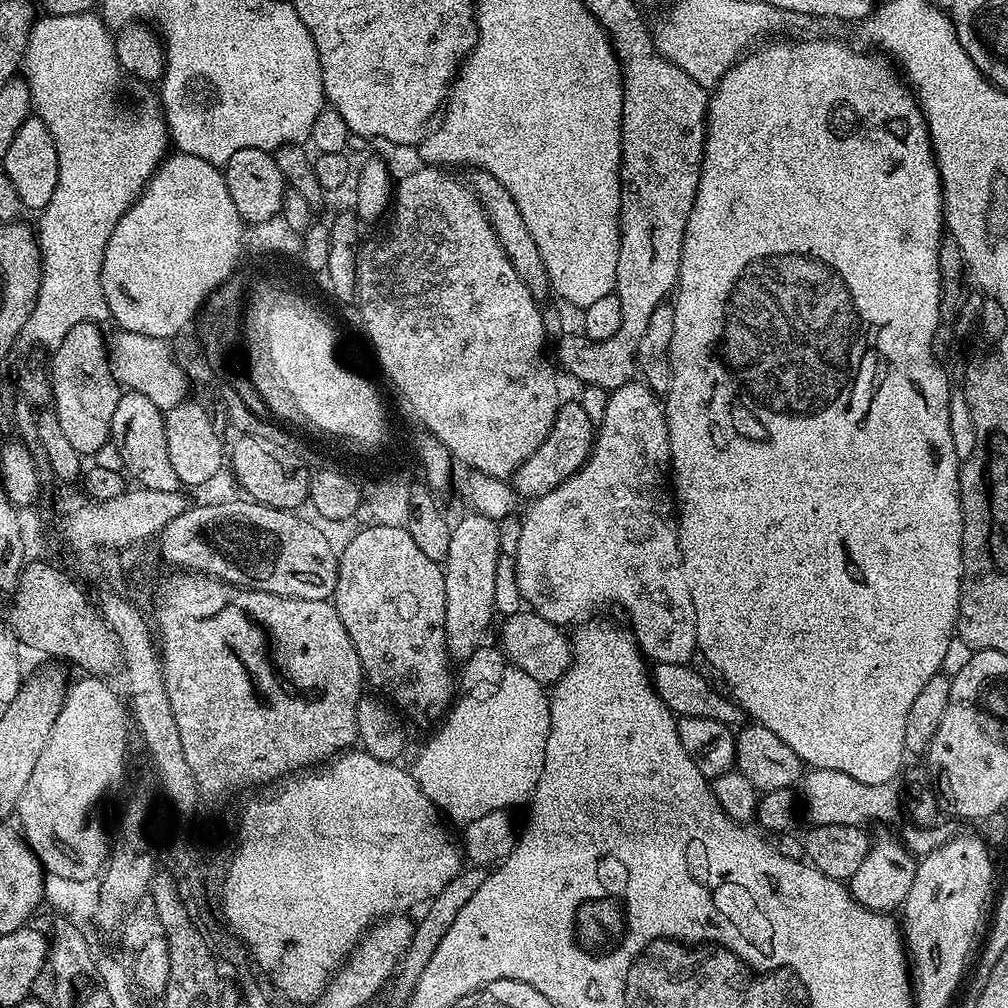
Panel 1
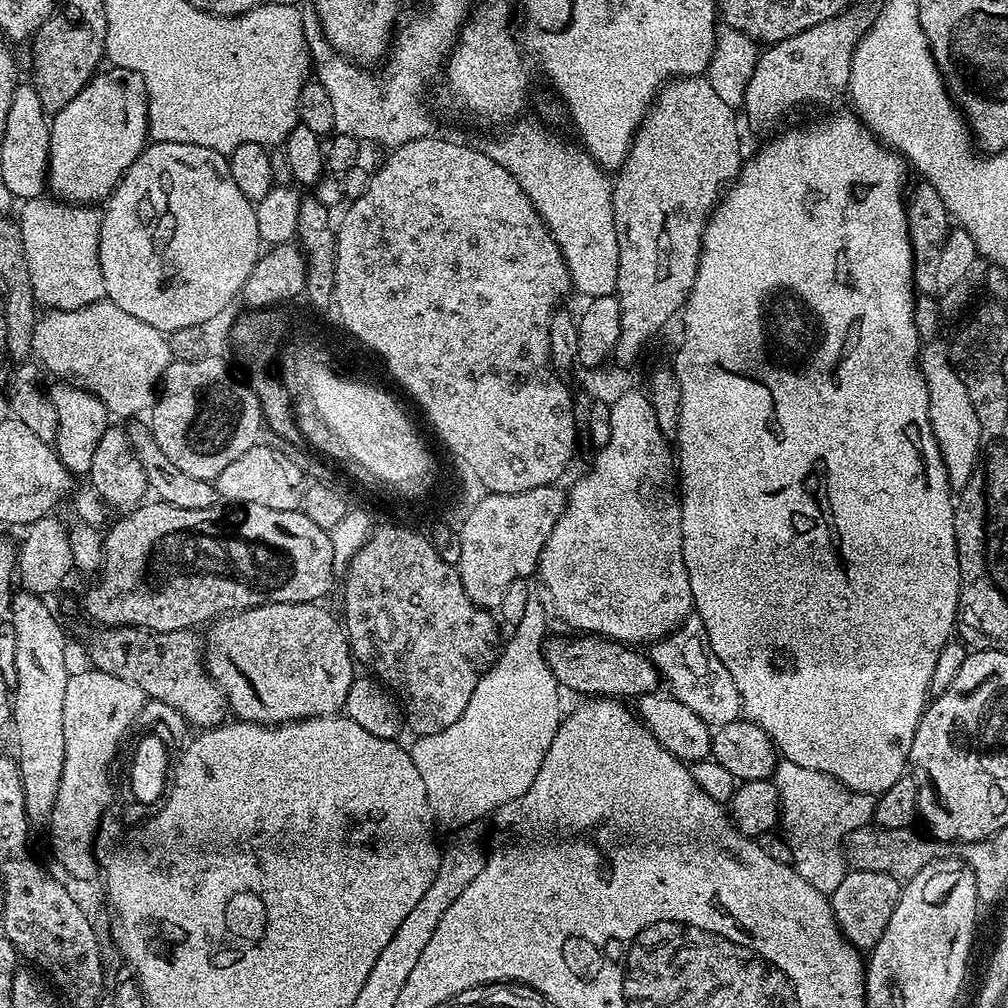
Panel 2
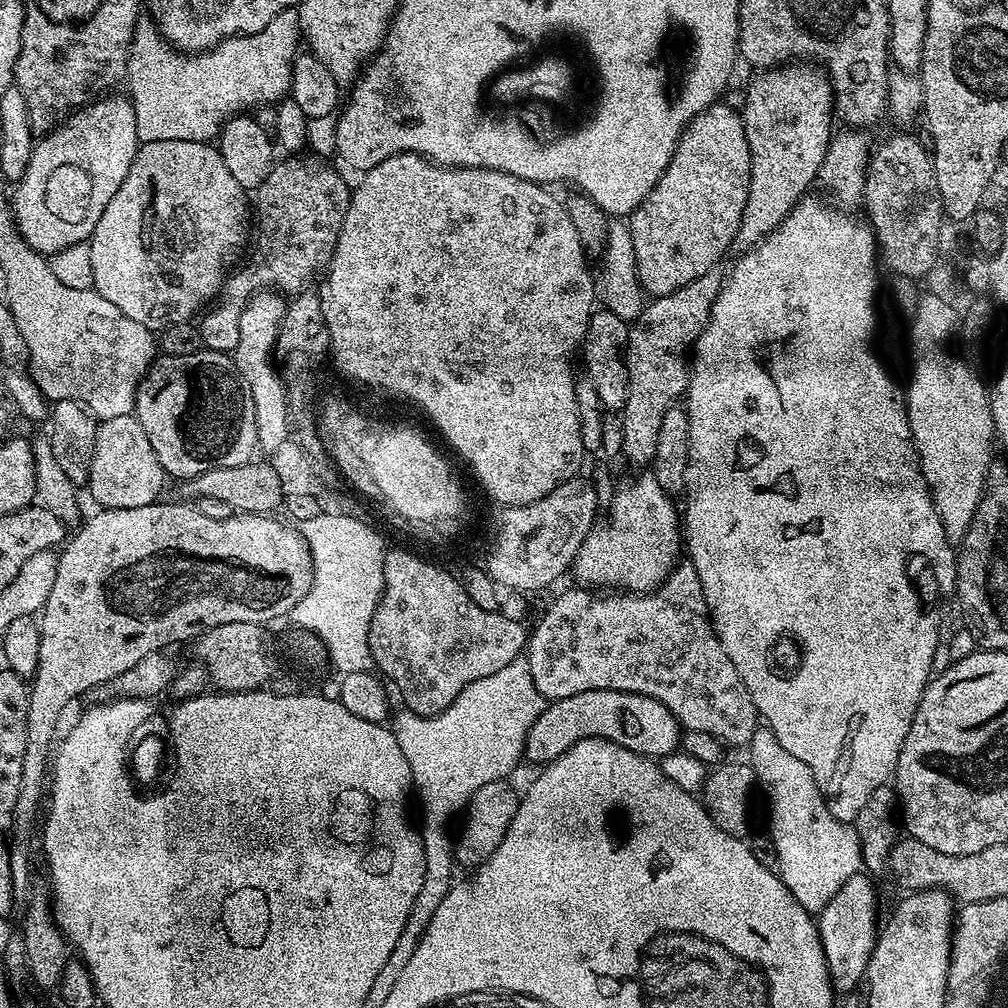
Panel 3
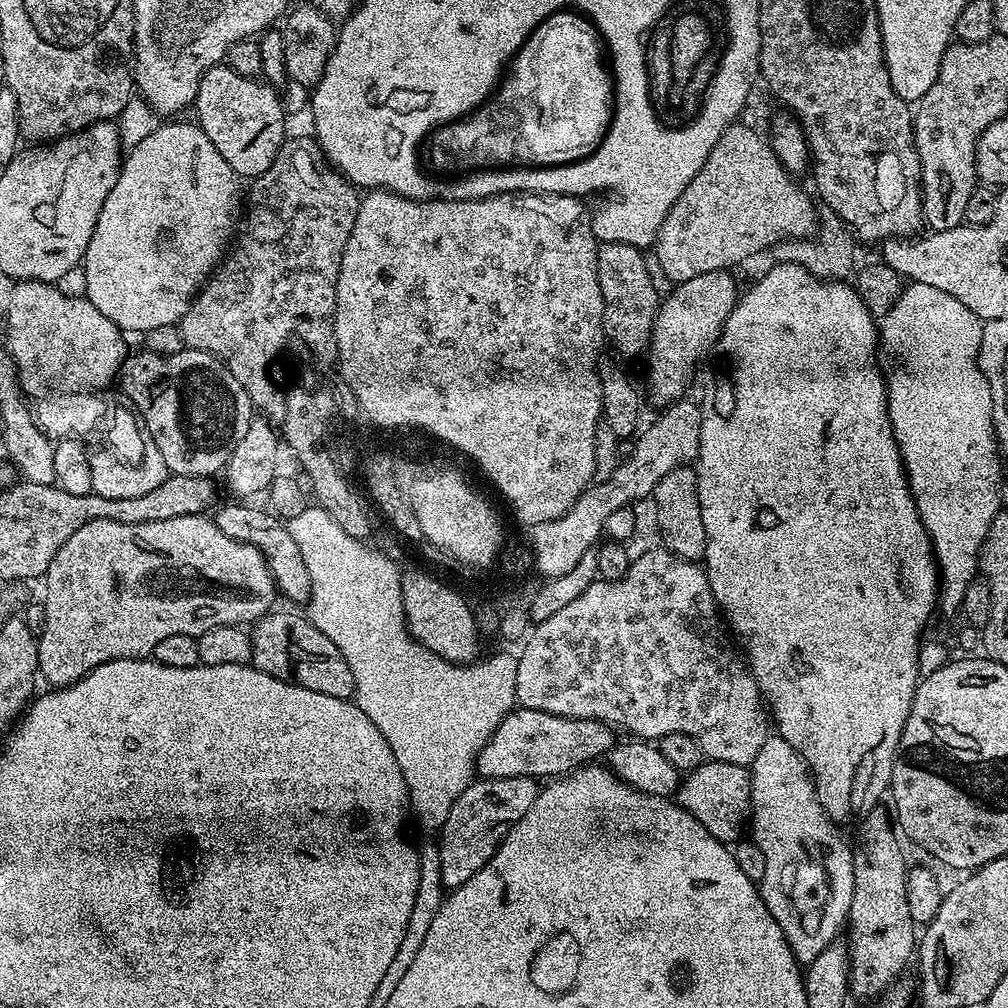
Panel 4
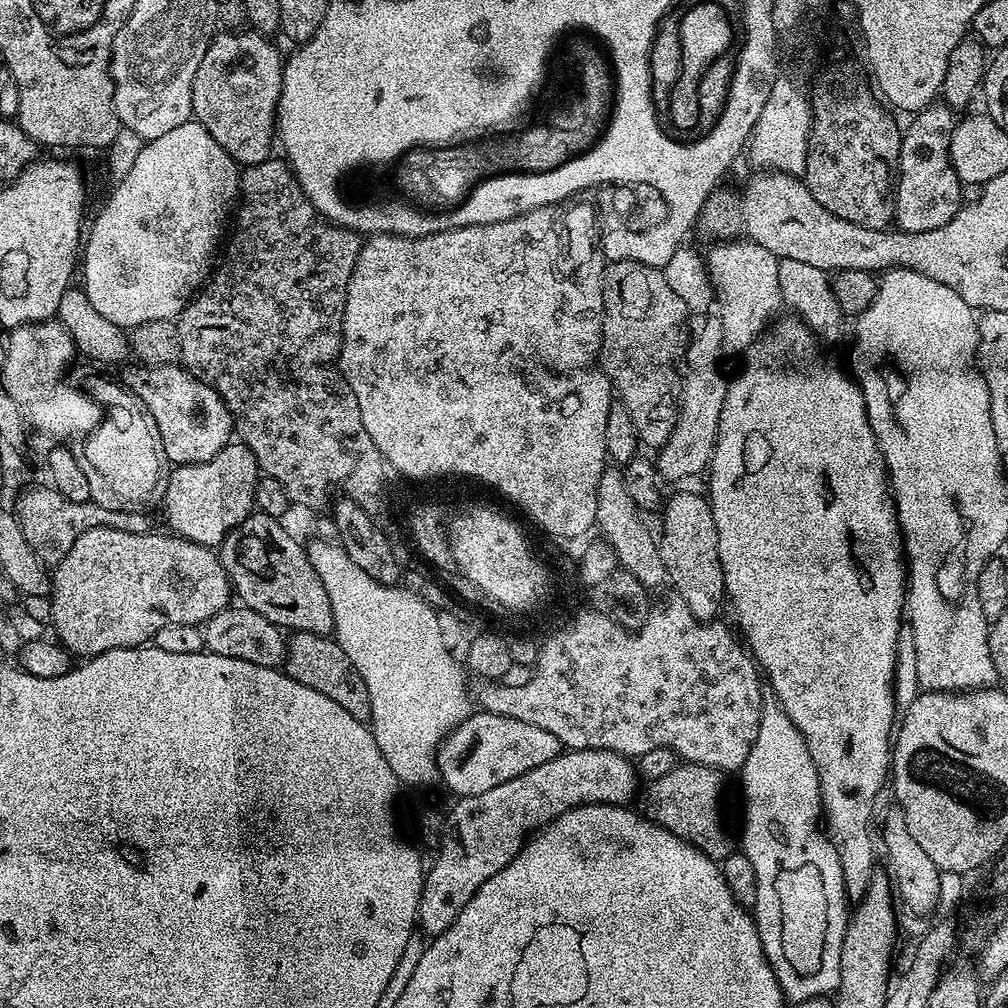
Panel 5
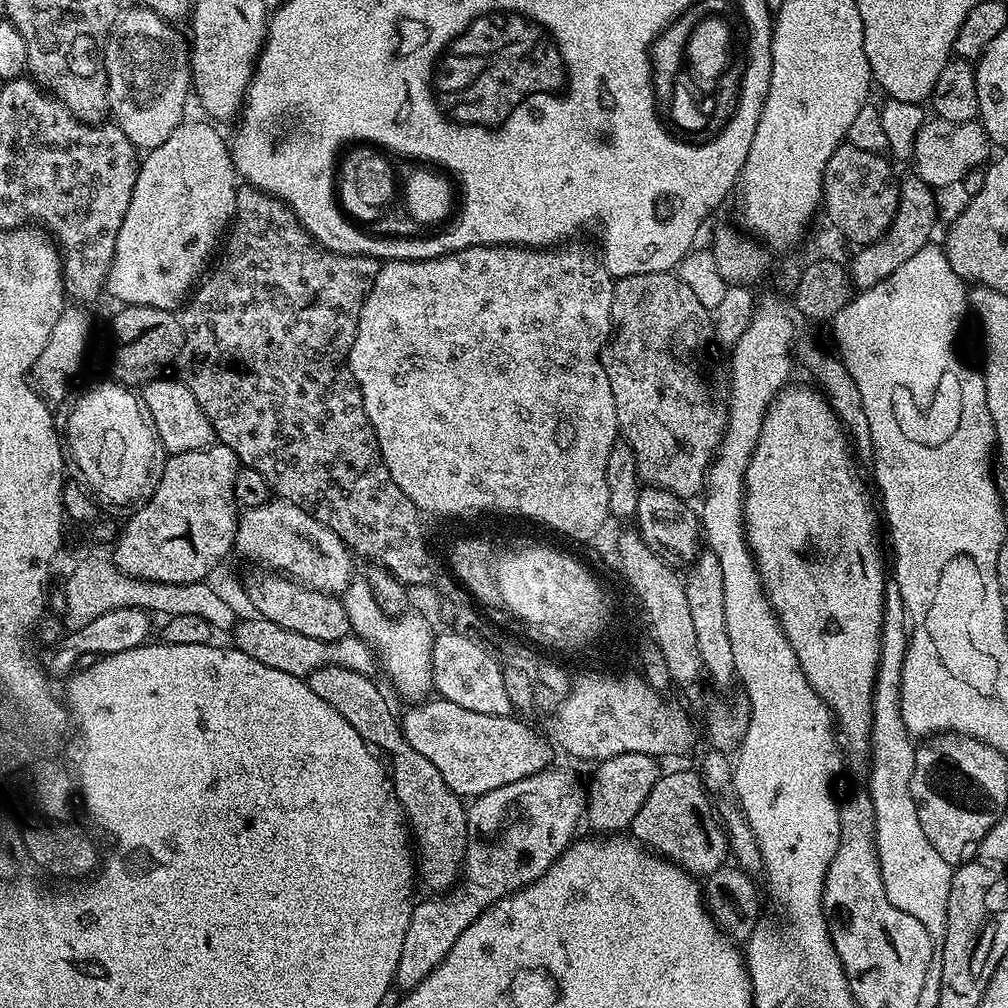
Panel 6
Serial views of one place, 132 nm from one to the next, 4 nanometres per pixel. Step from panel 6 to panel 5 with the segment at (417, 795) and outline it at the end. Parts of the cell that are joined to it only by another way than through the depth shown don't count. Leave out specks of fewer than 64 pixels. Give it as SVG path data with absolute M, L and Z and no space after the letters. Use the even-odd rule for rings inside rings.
M297 631L287 637L286 671L290 678L302 682L302 686L310 686L310 690L318 690L318 694L326 694L342 706L354 718L365 722L372 719L372 703L370 702L370 690L366 690L366 682L362 682L362 674L346 658L346 650L337 644L335 639L327 635L314 632Z

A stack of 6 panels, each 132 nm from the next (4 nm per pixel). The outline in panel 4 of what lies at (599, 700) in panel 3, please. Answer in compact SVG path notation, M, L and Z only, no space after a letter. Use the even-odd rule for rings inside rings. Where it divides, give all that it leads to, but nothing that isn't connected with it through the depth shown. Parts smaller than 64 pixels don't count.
M516 706L502 718L501 724L482 746L476 760L476 771L486 780L519 776L559 778L605 757L614 743L612 736L613 729L597 720L566 718Z

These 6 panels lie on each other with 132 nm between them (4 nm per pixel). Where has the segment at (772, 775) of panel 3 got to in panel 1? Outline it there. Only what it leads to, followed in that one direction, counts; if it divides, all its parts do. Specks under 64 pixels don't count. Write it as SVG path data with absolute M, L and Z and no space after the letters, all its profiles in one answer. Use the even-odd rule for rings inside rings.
M825 768L811 769L803 777L802 800L808 803L808 816L813 825L817 824L859 824L867 825L867 820L896 820L902 816L902 792L895 783L867 784L858 782L858 778L850 778L850 774L842 774L842 770L826 770Z

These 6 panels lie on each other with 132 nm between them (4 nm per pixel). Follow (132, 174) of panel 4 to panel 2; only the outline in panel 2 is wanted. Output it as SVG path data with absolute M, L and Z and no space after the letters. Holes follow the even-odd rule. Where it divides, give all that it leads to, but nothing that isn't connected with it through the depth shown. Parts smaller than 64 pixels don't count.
M152 142L145 147L133 164L124 172L120 183L112 190L102 208L100 217L100 265L102 266L102 278L104 279L104 295L112 303L122 306L126 314L133 318L139 318L146 322L146 326L154 326L159 332L169 333L174 330L182 330L182 326L194 326L195 328L207 325L207 320L212 320L232 299L239 297L244 291L246 278L254 270L257 260L262 255L262 241L258 234L258 223L255 218L253 201L238 190L234 183L234 174L230 174L228 156L222 152L215 152L206 146L190 146L182 142Z

